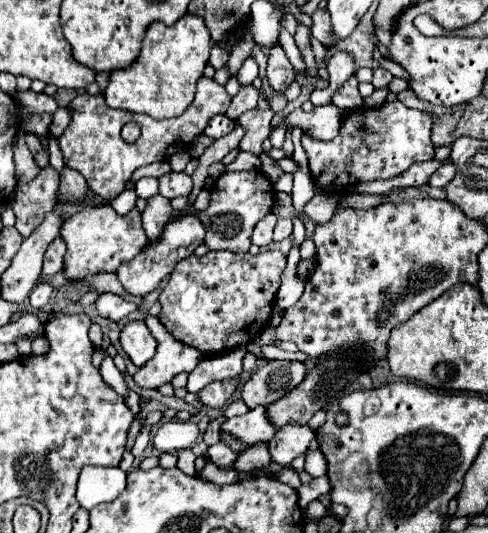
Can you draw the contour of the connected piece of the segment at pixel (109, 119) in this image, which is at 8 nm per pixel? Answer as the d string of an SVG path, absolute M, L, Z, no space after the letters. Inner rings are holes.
M202 76L198 80L196 96L190 108L186 108L182 116L170 120L154 120L150 116L108 108L102 94L80 94L68 104L68 108L72 108L70 124L58 140L64 156L64 166L80 172L94 194L102 196L106 202L112 202L122 190L126 190L126 184L130 182L134 170L152 162L166 162L172 154L186 150L194 142L194 138L204 132L212 116L224 114L228 110L230 100L232 98L226 94L224 86L216 84L212 78ZM126 122L140 124L142 134L134 144L126 144L120 138L120 130Z

